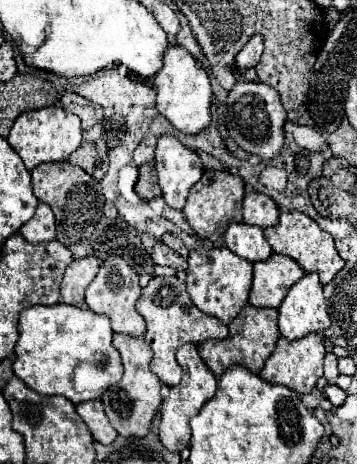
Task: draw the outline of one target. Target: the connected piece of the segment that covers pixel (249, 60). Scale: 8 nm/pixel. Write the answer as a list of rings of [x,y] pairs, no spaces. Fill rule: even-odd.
[[[254,34],[254,36],[246,42],[246,46],[238,52],[238,56],[236,56],[236,66],[238,66],[238,70],[244,72],[244,70],[248,70],[248,68],[254,68],[254,66],[258,64],[260,56],[262,56],[262,36],[260,36],[260,34]]]

